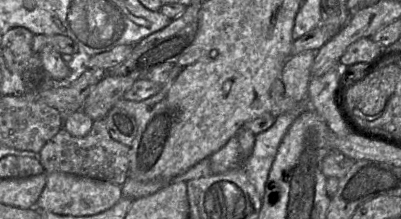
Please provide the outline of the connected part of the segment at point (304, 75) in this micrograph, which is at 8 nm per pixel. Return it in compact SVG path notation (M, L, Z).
M313 50L292 55L282 68L280 80L283 82L285 93L296 102L303 100L308 93L315 56L316 51Z

